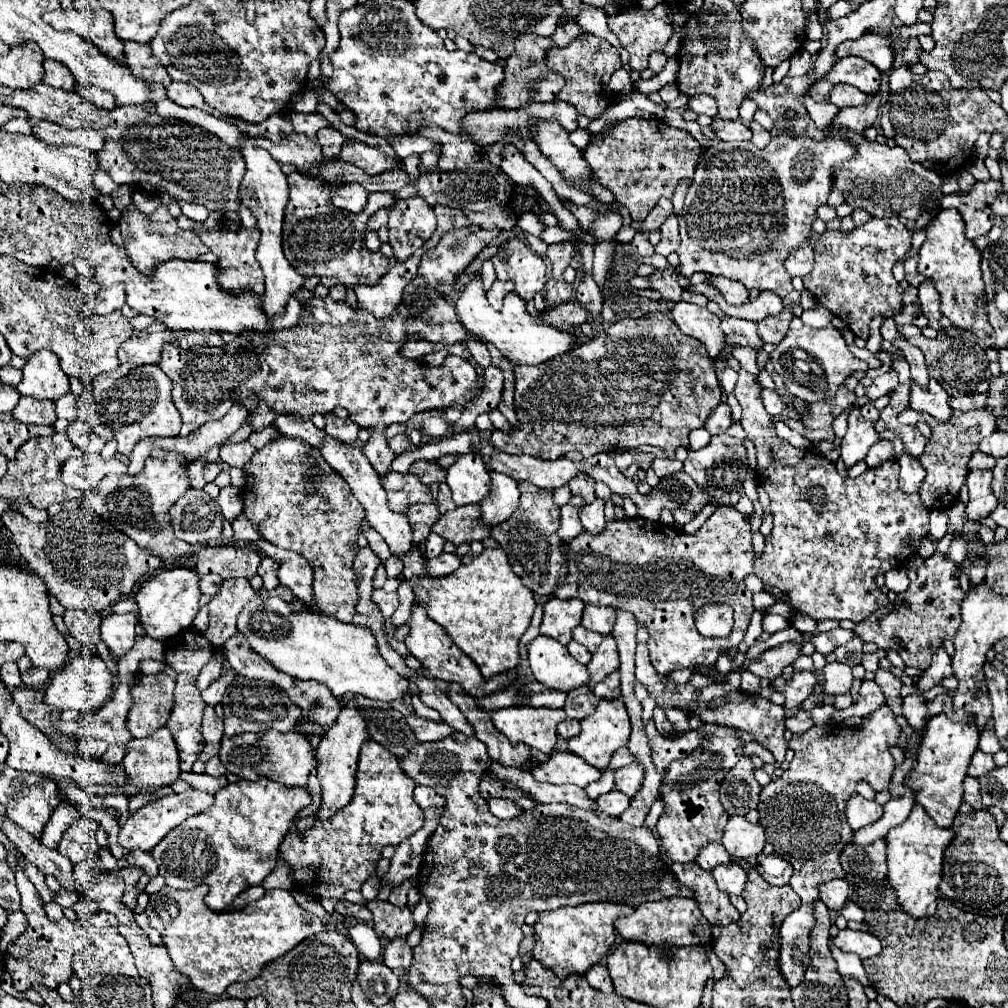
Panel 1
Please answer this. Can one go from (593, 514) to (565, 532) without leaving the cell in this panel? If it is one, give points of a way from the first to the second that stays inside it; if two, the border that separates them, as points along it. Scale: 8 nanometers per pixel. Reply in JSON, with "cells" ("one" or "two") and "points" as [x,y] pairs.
{"cells":"two","points":[[584,530],[584,526],[583,524],[581,524],[581,519],[579,518],[579,510],[580,507],[586,505]]}

